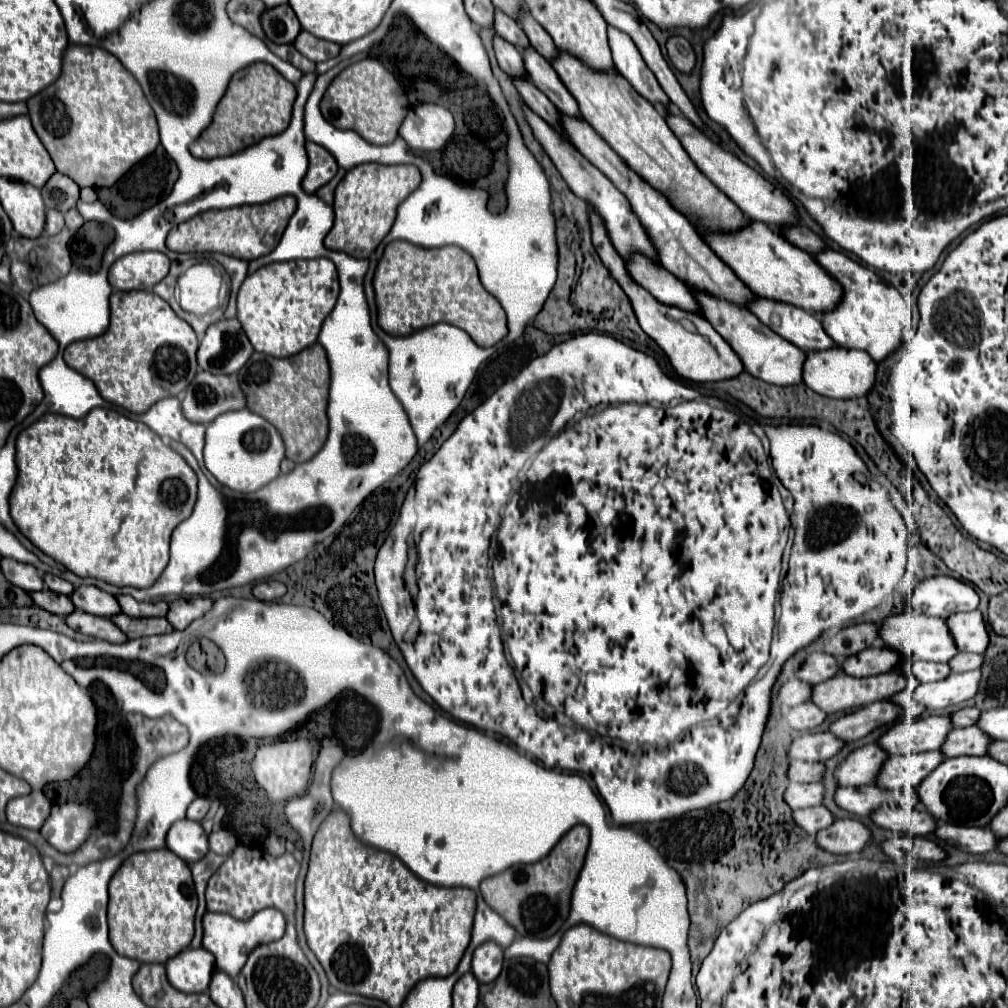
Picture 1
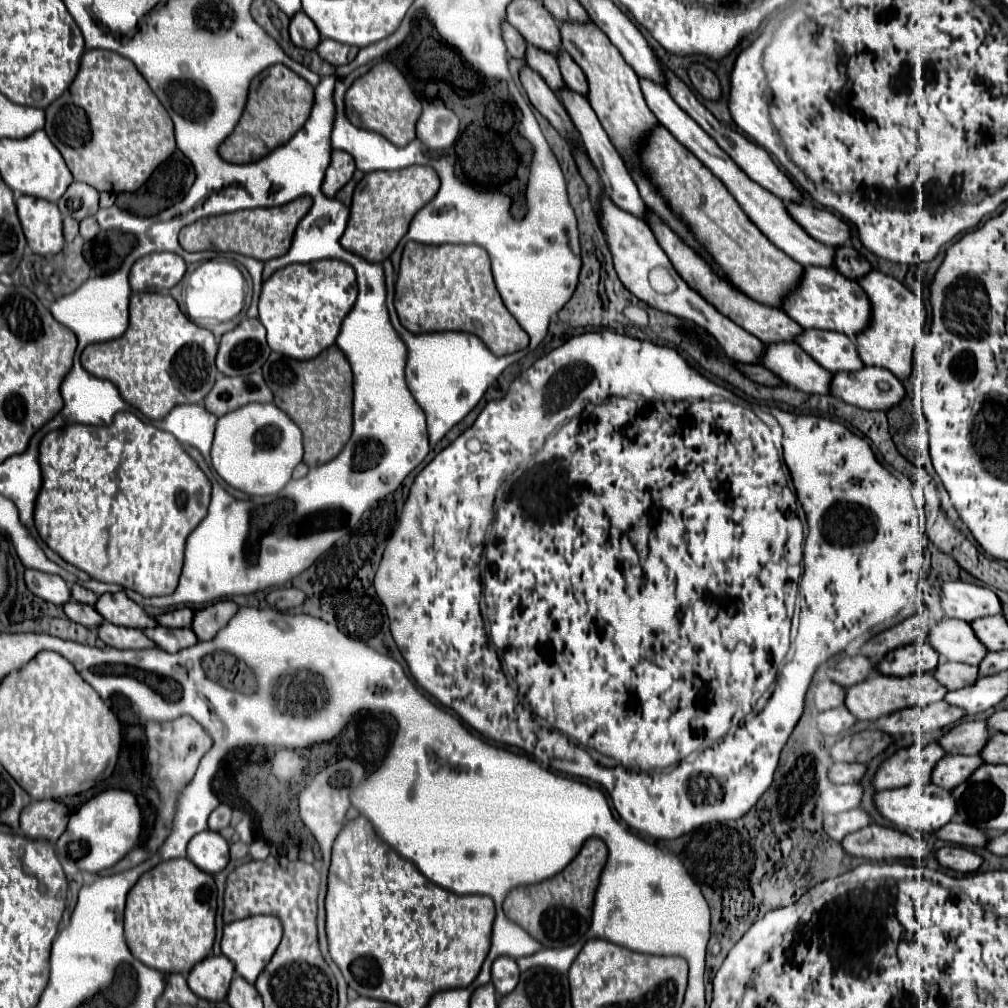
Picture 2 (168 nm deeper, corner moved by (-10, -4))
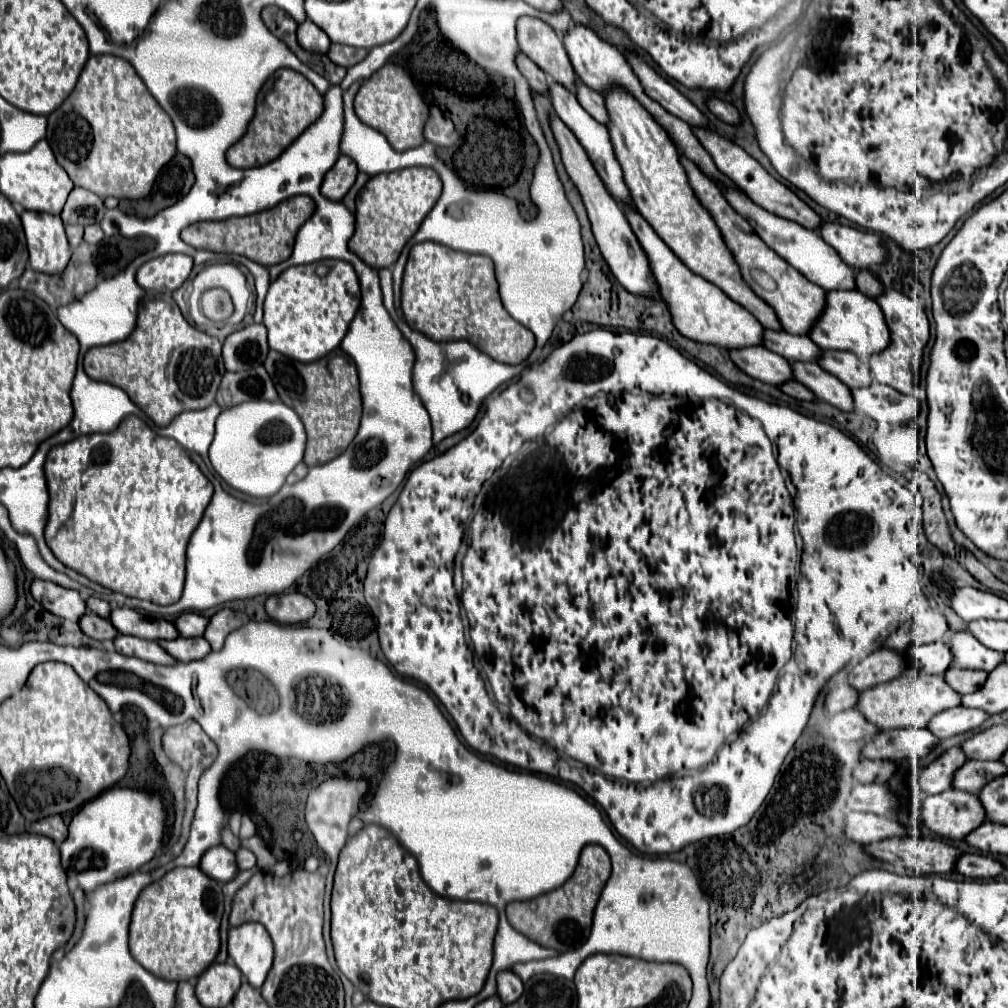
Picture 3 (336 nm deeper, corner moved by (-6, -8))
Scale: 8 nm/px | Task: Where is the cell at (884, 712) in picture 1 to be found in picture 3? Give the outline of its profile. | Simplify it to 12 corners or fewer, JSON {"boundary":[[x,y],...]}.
{"boundary":[[955,706],[935,714],[927,730],[939,740],[975,730],[987,712]]}

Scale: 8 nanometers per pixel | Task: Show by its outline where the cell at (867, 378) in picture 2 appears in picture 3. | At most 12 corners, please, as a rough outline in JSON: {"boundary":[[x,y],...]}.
{"boundary":[[885,384],[851,390],[855,410],[875,422],[909,424],[915,396]]}

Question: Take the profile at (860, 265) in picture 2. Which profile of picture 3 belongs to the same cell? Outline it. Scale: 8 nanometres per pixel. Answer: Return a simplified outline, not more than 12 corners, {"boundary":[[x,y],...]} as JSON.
{"boundary":[[857,270],[855,288],[869,298],[883,292],[871,270]]}

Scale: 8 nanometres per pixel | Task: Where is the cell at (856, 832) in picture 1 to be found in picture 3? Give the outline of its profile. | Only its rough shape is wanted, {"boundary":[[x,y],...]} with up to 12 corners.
{"boundary":[[887,838],[863,852],[899,875],[953,870],[959,850],[931,838]]}

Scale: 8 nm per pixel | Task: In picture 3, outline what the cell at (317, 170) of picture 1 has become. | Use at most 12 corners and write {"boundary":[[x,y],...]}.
{"boundary":[[349,156],[325,174],[321,194],[341,200],[357,178]]}

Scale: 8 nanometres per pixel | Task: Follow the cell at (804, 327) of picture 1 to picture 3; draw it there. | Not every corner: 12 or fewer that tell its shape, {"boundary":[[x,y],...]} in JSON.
{"boundary":[[823,350],[815,360],[851,390],[873,384],[853,352]]}

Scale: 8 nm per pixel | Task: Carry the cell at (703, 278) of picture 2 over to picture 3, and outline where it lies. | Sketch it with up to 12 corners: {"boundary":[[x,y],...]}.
{"boundary":[[765,328],[763,346],[787,358],[813,362],[821,348],[809,336]]}

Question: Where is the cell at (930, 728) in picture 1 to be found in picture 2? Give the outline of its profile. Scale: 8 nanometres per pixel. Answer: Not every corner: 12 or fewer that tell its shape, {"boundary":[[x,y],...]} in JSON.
{"boundary":[[981,720],[953,726],[939,744],[949,754],[981,754],[989,726]]}

